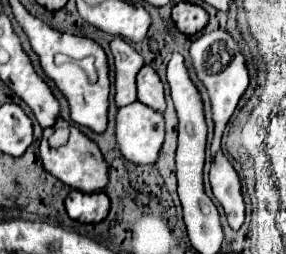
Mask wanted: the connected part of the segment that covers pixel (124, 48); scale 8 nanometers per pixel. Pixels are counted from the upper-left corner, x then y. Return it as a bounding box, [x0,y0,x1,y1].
[110,38,144,106]

